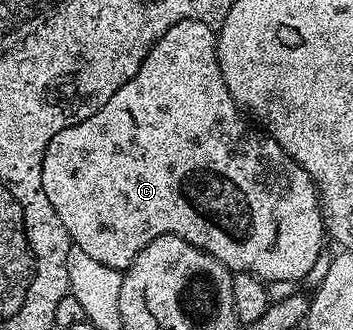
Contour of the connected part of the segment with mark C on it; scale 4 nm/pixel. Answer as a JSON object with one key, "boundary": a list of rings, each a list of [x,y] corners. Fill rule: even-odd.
{"boundary":[[[191,18],[178,22],[172,28],[168,28],[164,36],[160,36],[158,43],[150,49],[148,56],[140,64],[136,76],[129,78],[116,92],[116,96],[112,96],[112,100],[104,104],[104,108],[88,116],[88,120],[80,124],[72,124],[56,132],[56,136],[52,136],[42,161],[42,183],[44,196],[48,196],[48,204],[56,208],[56,216],[60,216],[60,224],[64,224],[71,243],[84,248],[93,259],[100,260],[100,263],[121,272],[129,268],[134,257],[149,242],[156,240],[156,236],[175,234],[188,240],[188,244],[220,260],[231,272],[255,274],[267,284],[297,283],[305,279],[312,264],[316,264],[316,260],[323,257],[322,241],[327,241],[328,238],[328,231],[322,220],[322,204],[318,200],[318,189],[314,187],[313,180],[308,176],[308,172],[304,172],[299,162],[292,160],[292,156],[288,156],[288,152],[280,148],[276,139],[255,125],[234,103],[228,92],[228,84],[224,84],[224,76],[220,72],[215,27],[211,23],[197,22]]]}

